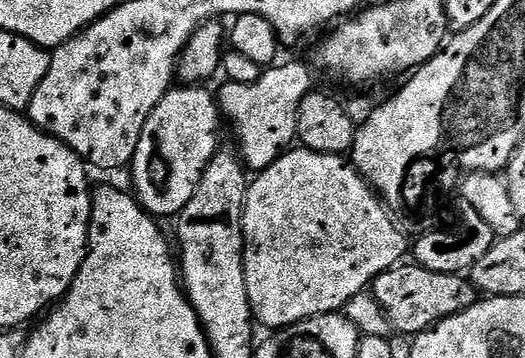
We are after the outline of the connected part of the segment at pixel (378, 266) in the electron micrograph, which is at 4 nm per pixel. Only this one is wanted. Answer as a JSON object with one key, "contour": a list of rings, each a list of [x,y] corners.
{"contour":[[[305,149],[287,150],[264,172],[255,174],[252,182],[246,189],[246,204],[244,205],[244,217],[242,218],[242,256],[244,257],[244,281],[248,285],[248,301],[255,320],[269,329],[281,329],[290,327],[305,319],[311,319],[317,315],[329,315],[338,313],[345,308],[352,297],[359,295],[373,284],[374,278],[380,273],[392,270],[399,266],[402,259],[408,255],[408,235],[394,222],[394,216],[390,214],[385,203],[378,197],[377,191],[363,179],[361,173],[356,170],[353,162],[347,161],[341,155],[325,155]]]}

